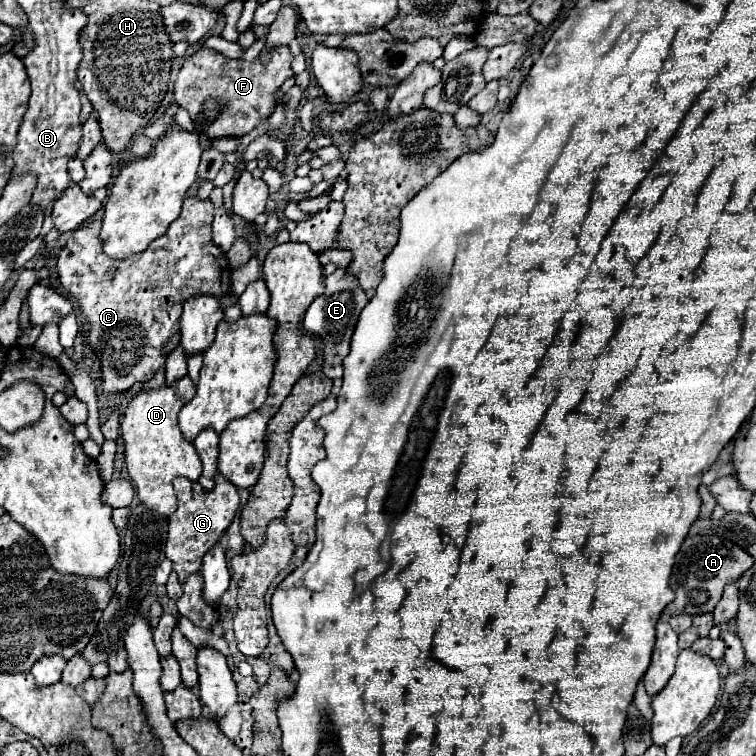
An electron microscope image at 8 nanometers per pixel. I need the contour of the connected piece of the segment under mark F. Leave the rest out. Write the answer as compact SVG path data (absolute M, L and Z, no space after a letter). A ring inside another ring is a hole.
M288 45L272 47L270 49L270 61L260 63L258 59L254 61L242 61L242 59L228 59L222 53L200 47L192 57L188 57L178 73L178 79L174 83L174 101L190 111L190 117L200 117L202 115L202 105L206 99L220 99L224 105L224 111L220 117L212 123L206 125L206 133L212 139L220 137L244 137L250 133L262 119L266 119L274 111L274 93L280 89L280 85L292 77L290 61L292 53Z

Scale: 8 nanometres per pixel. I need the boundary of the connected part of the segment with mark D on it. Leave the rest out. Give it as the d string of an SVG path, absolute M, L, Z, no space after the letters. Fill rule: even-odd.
M186 375L178 379L174 385L152 391L138 391L124 411L120 431L124 439L124 461L128 467L128 477L138 489L138 499L148 505L152 511L160 515L172 515L178 501L172 487L174 477L188 477L198 481L202 473L200 457L190 441L184 439L178 427L178 411L194 397L196 387L192 379Z

